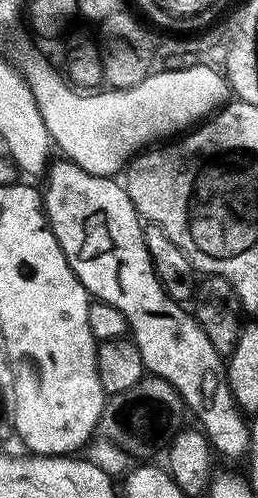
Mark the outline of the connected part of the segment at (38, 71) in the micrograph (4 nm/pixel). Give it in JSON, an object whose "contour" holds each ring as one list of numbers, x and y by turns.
{"contour":[[39,54,24,56,21,73,33,100,37,100,41,120,45,120,45,128,49,128,58,153,60,150,66,161,75,162,85,168,85,172,97,176,118,175,118,170,120,173,144,148,182,135,188,128,210,118,229,98,226,77,206,64,187,71,159,68,141,80,141,84,133,84,133,88,103,88,86,96,72,88,68,79,60,71,59,75]]}

